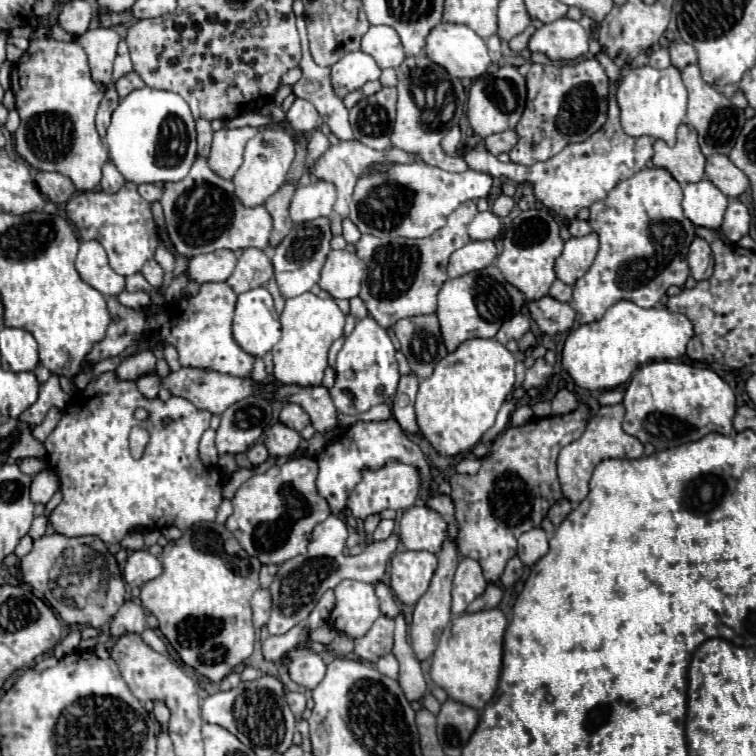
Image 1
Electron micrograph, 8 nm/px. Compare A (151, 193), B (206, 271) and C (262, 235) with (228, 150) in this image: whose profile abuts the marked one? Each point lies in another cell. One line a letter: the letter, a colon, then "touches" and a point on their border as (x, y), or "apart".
A: apart
B: apart
C: touches (215, 172)

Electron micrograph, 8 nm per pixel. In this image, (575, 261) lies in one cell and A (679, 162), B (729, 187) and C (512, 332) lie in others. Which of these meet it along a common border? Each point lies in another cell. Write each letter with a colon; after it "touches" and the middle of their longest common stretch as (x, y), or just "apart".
A: apart
B: apart
C: apart

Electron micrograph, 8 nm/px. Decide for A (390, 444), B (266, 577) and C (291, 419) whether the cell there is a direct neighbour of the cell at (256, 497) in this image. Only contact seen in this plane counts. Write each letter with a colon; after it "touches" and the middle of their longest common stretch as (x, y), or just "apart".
A: touches (317, 490)
B: touches (271, 563)
C: apart

